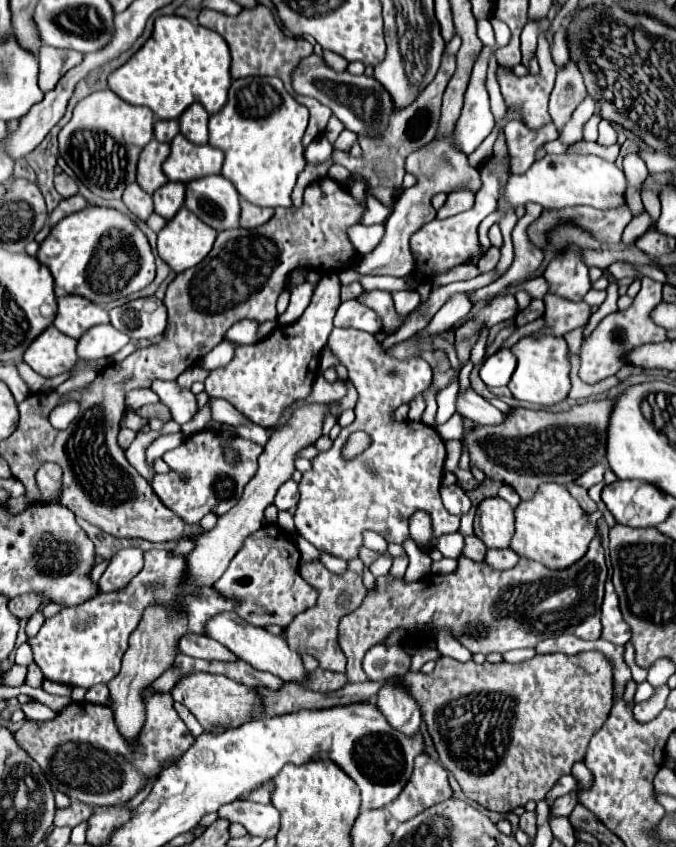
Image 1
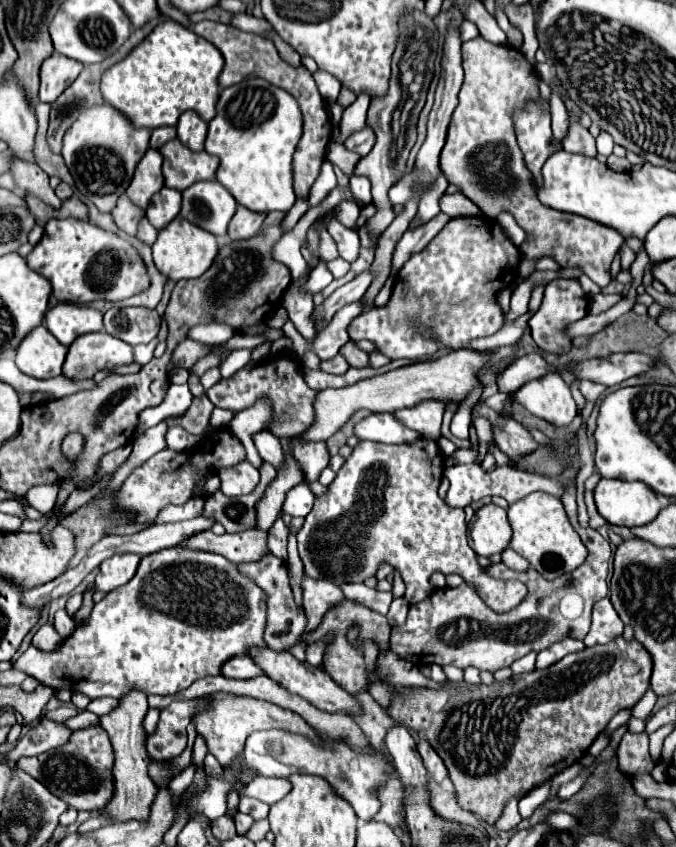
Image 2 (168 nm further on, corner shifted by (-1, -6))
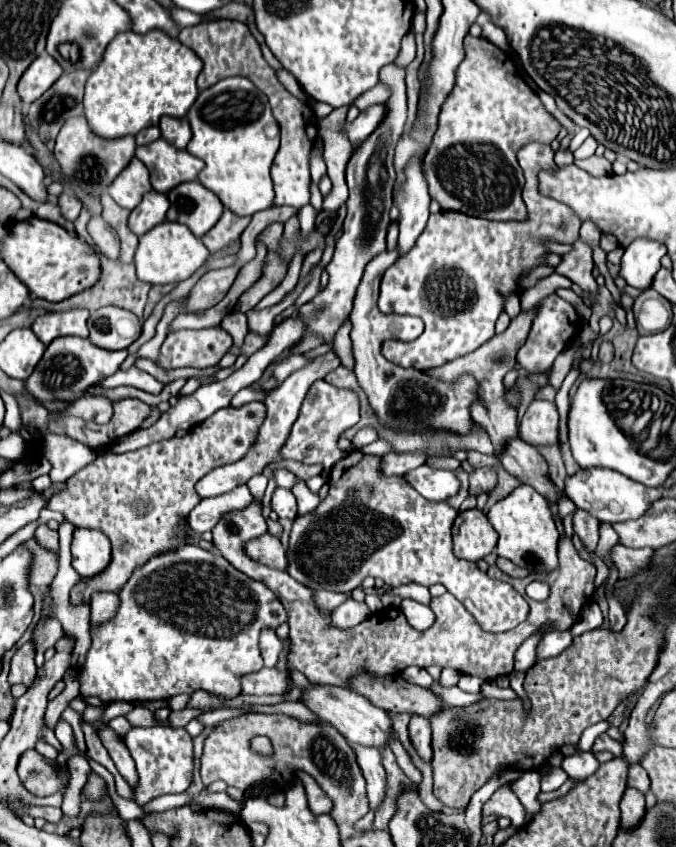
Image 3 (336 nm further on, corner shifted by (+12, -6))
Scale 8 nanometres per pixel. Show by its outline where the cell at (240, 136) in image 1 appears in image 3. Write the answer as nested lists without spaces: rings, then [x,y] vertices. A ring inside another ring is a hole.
[[[242,76],[224,78],[218,84],[202,90],[188,112],[192,140],[188,152],[206,162],[198,180],[212,190],[224,208],[238,216],[252,216],[266,210],[274,202],[274,184],[270,166],[278,152],[280,136],[266,134],[268,124],[276,124],[268,98]]]

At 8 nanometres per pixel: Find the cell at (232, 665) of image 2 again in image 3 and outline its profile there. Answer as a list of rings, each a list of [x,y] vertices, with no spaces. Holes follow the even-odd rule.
[[[262,668],[256,674],[242,676],[244,694],[286,694],[292,688],[292,678],[276,668]]]

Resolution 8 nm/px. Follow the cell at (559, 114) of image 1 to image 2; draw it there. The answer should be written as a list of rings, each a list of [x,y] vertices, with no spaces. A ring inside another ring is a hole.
[[[567,98],[565,106],[567,106],[567,114],[569,114],[569,130],[567,130],[567,136],[561,142],[563,150],[593,158],[597,154],[597,150],[595,150],[595,138],[589,134],[587,128],[583,128],[579,124],[581,108],[571,98]]]

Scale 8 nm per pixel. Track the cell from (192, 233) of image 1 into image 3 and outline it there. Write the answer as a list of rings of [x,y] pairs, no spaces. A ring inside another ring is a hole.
[[[162,222],[148,230],[140,240],[134,254],[136,274],[140,280],[148,284],[178,284],[186,278],[190,278],[210,256],[208,248],[202,244],[200,238],[196,238],[184,224],[178,222]]]

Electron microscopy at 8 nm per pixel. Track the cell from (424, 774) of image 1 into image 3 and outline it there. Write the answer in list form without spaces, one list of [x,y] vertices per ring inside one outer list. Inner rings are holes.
[[[412,716],[410,720],[410,740],[418,754],[430,762],[432,758],[432,748],[430,748],[430,720],[424,716]]]

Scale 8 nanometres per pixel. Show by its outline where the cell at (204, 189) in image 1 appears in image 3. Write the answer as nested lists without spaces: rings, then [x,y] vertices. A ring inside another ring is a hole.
[[[198,180],[172,188],[166,198],[170,202],[166,220],[186,224],[198,238],[204,236],[220,220],[224,210],[218,196],[204,188]]]

